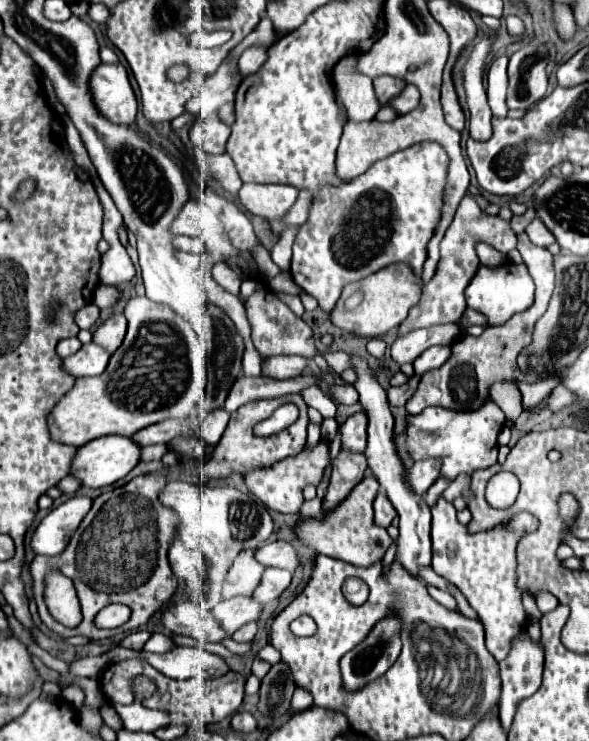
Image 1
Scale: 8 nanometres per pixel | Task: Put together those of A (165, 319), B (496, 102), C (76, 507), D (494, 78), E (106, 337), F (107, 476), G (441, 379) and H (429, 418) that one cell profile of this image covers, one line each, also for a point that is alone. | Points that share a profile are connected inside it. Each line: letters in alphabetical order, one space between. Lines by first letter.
A
B D
C
E
F
G
H

